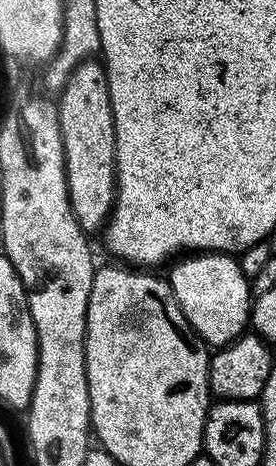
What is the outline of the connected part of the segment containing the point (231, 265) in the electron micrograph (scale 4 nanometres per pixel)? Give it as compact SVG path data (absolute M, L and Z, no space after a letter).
M224 252L186 254L169 265L168 279L180 302L184 318L207 346L223 348L247 331L250 323L250 280L240 270L237 259Z

